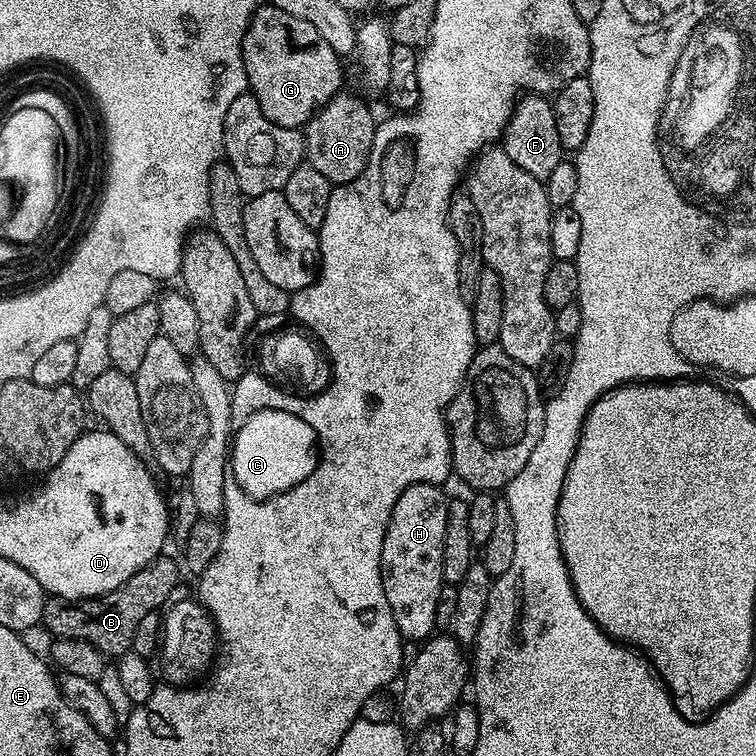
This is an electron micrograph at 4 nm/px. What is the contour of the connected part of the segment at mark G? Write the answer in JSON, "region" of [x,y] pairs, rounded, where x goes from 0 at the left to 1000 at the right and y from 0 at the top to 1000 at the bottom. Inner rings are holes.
{"region":[[[357,3],[345,4],[335,19],[320,56],[320,71],[328,115],[341,140],[347,140],[347,151],[352,151],[352,156],[368,167],[401,171],[407,157],[451,120],[450,110],[455,106],[455,95],[450,91],[452,79],[437,56],[431,56],[431,50],[426,50],[426,45],[421,45],[410,29],[389,24],[389,19],[378,19],[378,13]]]}

